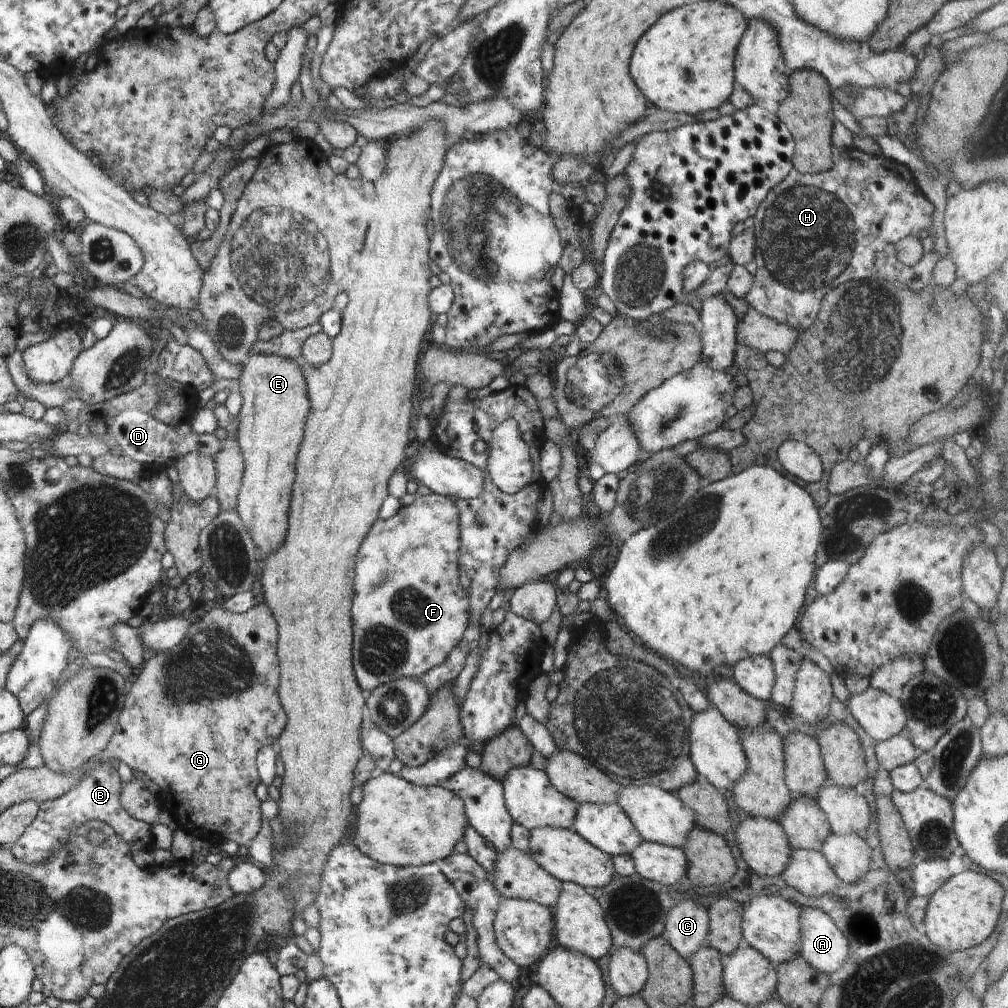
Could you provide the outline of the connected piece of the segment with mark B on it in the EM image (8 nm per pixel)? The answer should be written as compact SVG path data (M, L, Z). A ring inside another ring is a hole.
M98 762L94 764L74 788L59 799L46 801L39 804L36 818L32 824L22 833L10 848L19 860L24 864L42 862L48 856L55 855L64 844L71 840L71 835L78 827L90 822L100 820L112 826L131 848L130 854L140 850L152 850L155 847L155 838L151 825L133 817L122 805L123 782L119 777L116 765L110 762Z

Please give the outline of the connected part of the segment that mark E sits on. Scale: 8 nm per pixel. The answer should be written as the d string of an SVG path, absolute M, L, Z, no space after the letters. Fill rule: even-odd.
M249 353L239 378L242 408L238 413L238 442L245 470L238 492L237 511L254 546L268 558L286 538L286 518L290 492L296 478L296 460L300 450L310 401L302 367L294 360L274 354Z

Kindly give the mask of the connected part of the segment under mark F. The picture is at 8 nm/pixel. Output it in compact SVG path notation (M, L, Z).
M438 493L426 494L426 496L419 496L410 505L402 505L394 516L388 519L378 519L374 526L370 528L368 536L362 540L362 546L356 554L356 576L354 576L354 598L352 598L352 620L354 620L354 646L352 646L352 658L354 658L354 674L356 680L360 684L362 690L372 692L376 686L390 682L391 680L398 680L399 678L415 678L419 680L425 672L430 668L434 668L442 664L447 658L456 644L460 644L466 628L468 628L468 605L470 598L468 598L469 590L463 588L460 584L459 578L459 562L458 551L460 550L460 520L458 508L454 504L452 497L439 495Z

